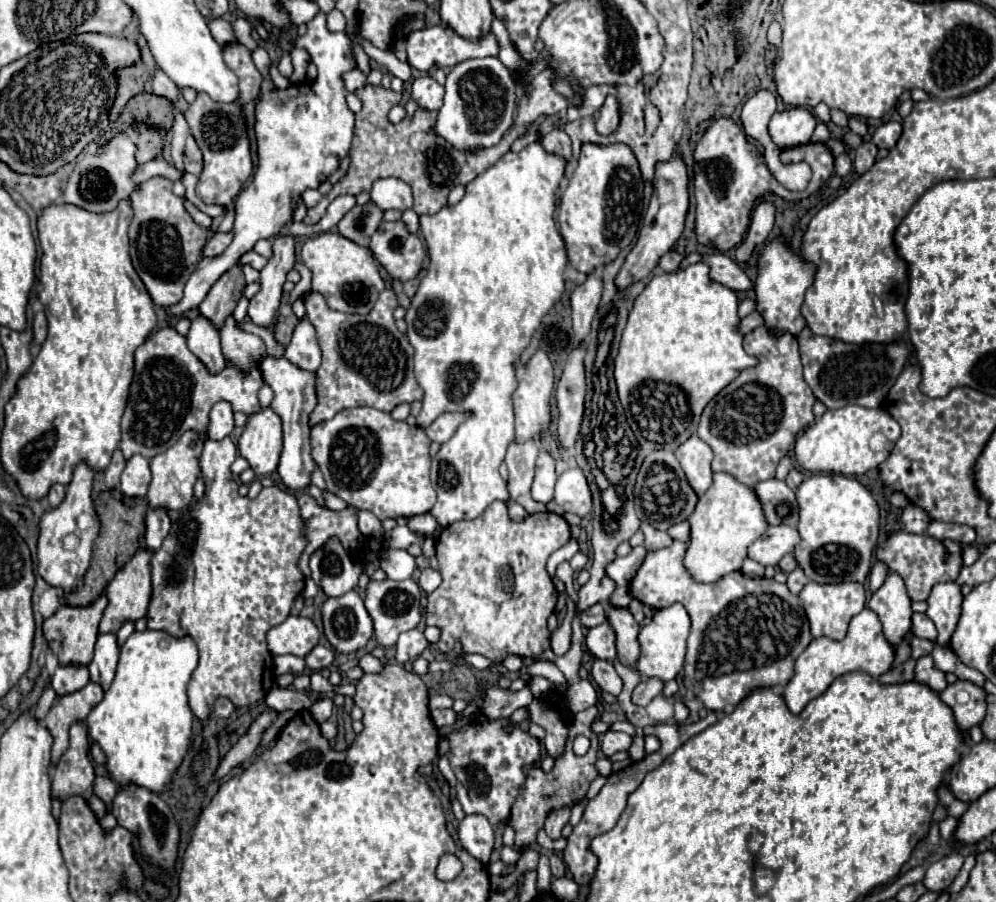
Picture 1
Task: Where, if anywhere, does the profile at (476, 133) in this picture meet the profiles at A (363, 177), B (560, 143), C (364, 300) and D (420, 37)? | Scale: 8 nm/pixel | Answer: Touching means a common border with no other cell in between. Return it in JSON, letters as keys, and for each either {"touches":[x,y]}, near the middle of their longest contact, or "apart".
{"A":{"touches":[446,138]},"B":"apart","C":"apart","D":{"touches":[472,58]}}

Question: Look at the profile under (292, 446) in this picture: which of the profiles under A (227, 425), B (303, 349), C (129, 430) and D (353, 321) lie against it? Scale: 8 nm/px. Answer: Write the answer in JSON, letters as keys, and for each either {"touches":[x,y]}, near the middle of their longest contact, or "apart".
{"A":"apart","B":{"touches":[298,366]},"C":{"touches":[261,374]},"D":{"touches":[316,401]}}

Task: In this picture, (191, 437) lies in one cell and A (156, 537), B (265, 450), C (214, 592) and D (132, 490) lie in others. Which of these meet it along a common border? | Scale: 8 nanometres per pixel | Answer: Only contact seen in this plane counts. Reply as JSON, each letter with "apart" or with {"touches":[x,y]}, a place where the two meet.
{"A":{"touches":[161,506]},"B":"apart","C":{"touches":[199,457]},"D":{"touches":[151,478]}}

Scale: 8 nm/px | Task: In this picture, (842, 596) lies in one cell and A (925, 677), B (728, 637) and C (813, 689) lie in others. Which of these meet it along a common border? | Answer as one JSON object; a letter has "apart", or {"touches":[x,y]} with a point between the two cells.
{"A":"apart","B":{"touches":[805,616]},"C":{"touches":[847,630]}}

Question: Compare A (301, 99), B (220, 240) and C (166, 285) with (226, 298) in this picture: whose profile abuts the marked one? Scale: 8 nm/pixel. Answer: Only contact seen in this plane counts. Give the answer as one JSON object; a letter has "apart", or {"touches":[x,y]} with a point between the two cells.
{"A":{"touches":[215,282]},"B":"apart","C":"apart"}

